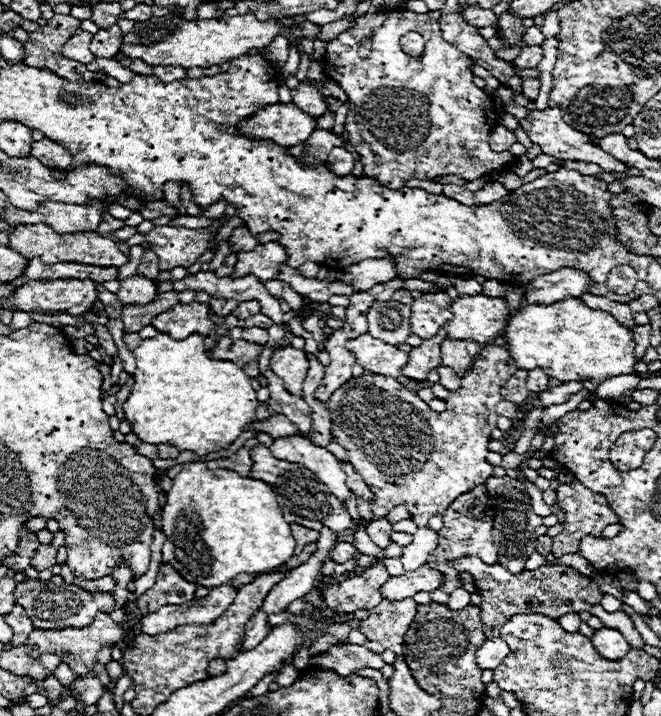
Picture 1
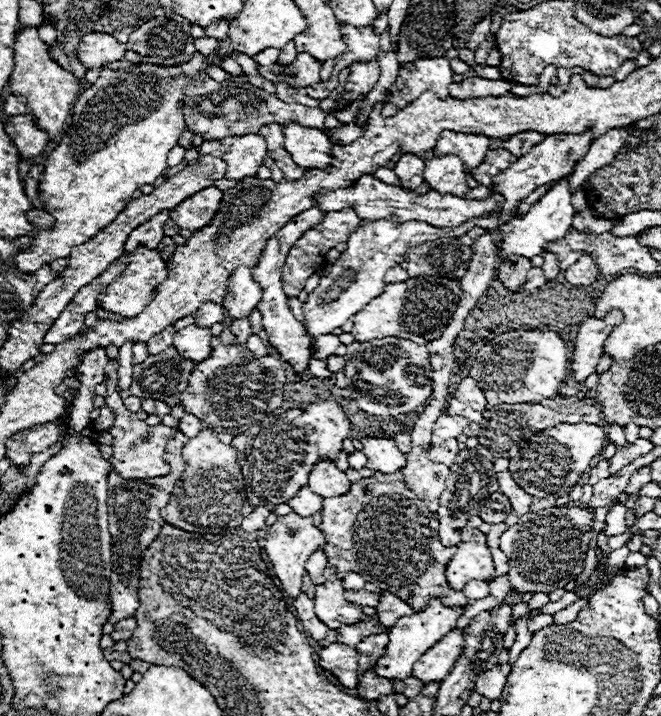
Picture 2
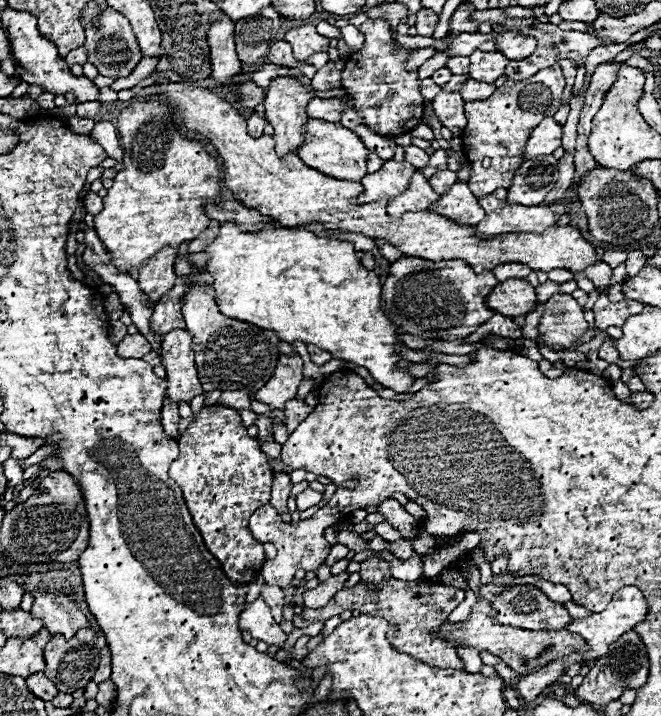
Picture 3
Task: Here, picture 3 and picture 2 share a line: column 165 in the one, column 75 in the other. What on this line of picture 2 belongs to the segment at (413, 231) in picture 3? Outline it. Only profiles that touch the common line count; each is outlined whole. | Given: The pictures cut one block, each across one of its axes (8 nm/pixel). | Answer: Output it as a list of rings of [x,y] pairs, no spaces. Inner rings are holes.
[[[36,26],[18,30],[18,36],[16,36],[16,68],[12,70],[8,84],[10,84],[12,94],[20,94],[26,98],[28,112],[36,116],[36,122],[40,124],[40,128],[44,128],[50,134],[50,138],[58,136],[66,118],[68,118],[68,112],[72,110],[72,106],[78,98],[78,80],[72,72],[66,72],[64,68],[60,68],[50,58],[48,48],[40,40]]]

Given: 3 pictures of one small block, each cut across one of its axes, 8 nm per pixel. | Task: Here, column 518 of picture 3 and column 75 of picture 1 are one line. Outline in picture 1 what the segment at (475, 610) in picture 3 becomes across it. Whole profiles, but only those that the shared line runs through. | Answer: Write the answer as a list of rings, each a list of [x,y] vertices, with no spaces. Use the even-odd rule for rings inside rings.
[[[100,612],[96,614],[94,622],[86,628],[64,628],[60,630],[34,629],[32,636],[26,640],[26,652],[32,658],[40,658],[42,654],[56,654],[64,664],[68,664],[78,676],[92,672],[96,654],[106,646],[106,644],[120,644],[124,640],[124,626],[116,624],[108,614]]]

